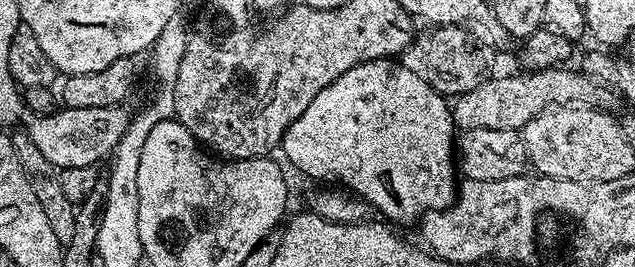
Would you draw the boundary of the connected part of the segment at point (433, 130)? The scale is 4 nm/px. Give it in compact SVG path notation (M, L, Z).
M384 59L381 61L365 61L363 64L353 67L345 75L341 75L305 111L299 118L287 128L283 133L281 150L287 156L287 161L295 169L300 169L307 177L319 181L315 183L338 183L342 188L352 192L356 197L367 202L372 210L380 209L385 216L393 221L403 221L410 213L418 210L424 210L426 206L448 199L453 189L451 183L451 171L449 169L449 159L451 163L451 150L453 147L453 135L451 139L451 129L453 130L453 118L448 105L442 93L436 93L431 84L424 79L418 72L414 73L407 65L402 65L399 59Z

